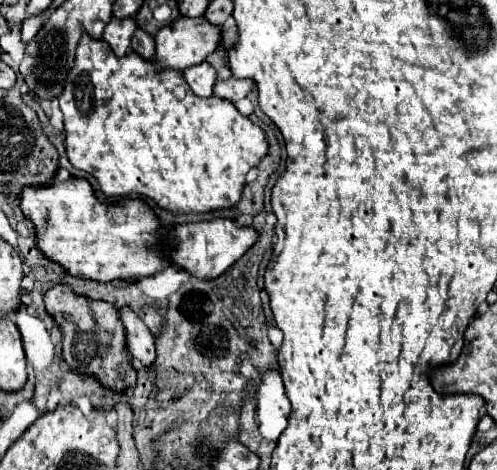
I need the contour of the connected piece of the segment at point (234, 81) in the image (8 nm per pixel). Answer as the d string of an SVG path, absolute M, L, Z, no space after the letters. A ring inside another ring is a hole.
M228 78L228 80L218 80L214 86L214 96L226 98L232 102L238 102L240 98L248 96L248 92L254 88L254 80L238 80L238 78Z

